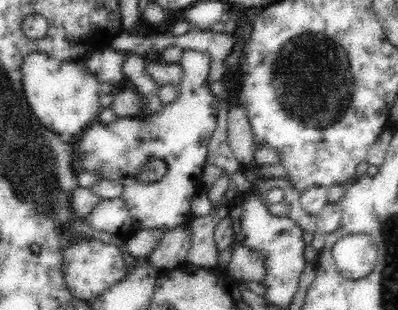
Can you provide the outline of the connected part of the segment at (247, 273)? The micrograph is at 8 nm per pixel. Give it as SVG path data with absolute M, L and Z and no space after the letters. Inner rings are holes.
M233 242L232 257L229 264L224 268L235 280L248 280L249 282L259 282L265 278L267 267L255 249L251 249L241 243Z

